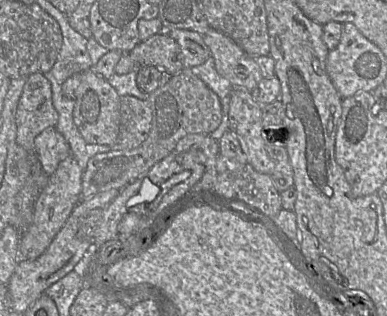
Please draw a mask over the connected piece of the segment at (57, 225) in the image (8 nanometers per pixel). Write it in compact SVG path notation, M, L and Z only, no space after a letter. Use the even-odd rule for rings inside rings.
M73 156L60 162L56 171L48 177L48 183L36 200L31 224L22 231L19 243L21 260L34 260L42 255L69 218L80 201L83 171Z

